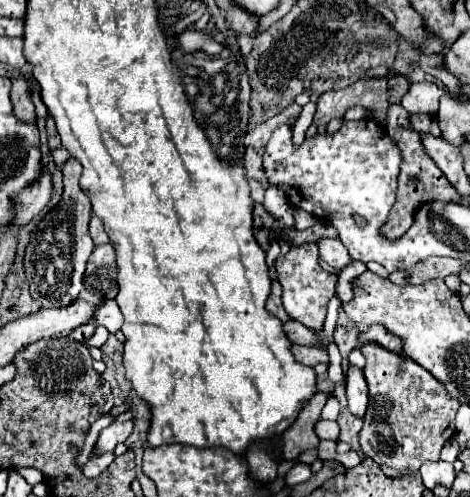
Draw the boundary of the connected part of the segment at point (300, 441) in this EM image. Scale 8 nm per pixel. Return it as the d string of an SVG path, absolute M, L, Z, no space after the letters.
M317 391L317 395L307 405L303 405L293 427L289 427L289 431L283 433L283 457L287 461L297 461L297 457L303 451L315 449L319 445L319 437L315 435L313 425L319 419L321 409L329 397L331 397L331 393Z

